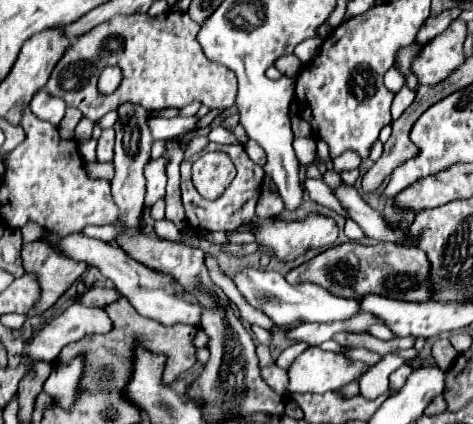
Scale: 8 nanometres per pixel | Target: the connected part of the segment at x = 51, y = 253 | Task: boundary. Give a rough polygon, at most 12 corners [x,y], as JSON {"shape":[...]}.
{"shape":[[42,239],[22,245],[26,273],[42,297],[30,315],[52,307],[88,269]]}

